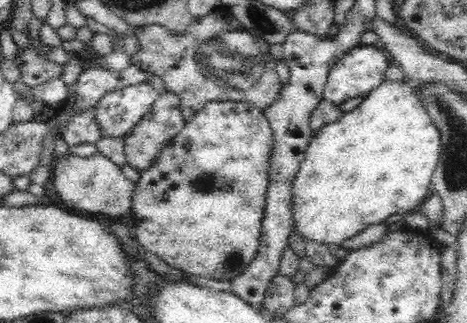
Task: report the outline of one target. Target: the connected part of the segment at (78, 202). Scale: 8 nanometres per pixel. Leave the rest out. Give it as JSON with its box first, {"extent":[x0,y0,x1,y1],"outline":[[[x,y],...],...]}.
{"extent":[52,152,138,216],"outline":[[[70,152],[58,157],[57,164],[52,170],[55,191],[69,208],[102,212],[112,216],[130,216],[132,198],[138,189],[138,181],[126,178],[122,167],[102,153],[94,153],[90,157],[80,157]]]}

